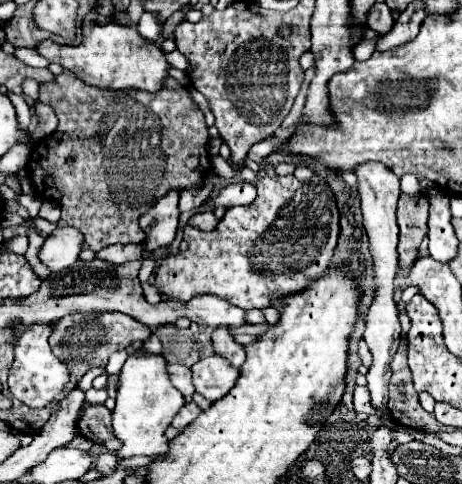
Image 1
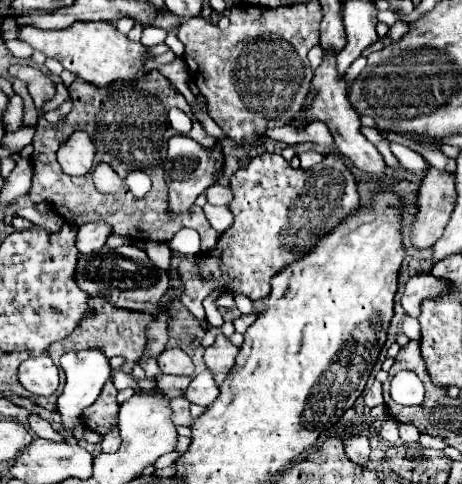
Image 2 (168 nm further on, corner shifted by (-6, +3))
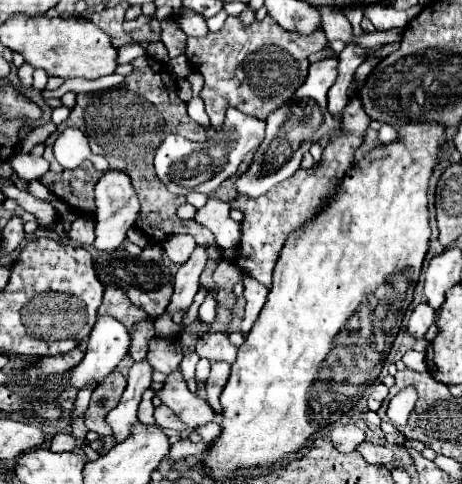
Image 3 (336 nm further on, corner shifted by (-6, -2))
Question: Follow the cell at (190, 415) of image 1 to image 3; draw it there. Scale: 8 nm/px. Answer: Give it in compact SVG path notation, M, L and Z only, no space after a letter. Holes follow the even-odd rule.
M159 405L159 407L155 409L155 421L157 421L157 425L163 427L163 429L175 429L175 431L179 431L179 433L183 433L183 431L187 429L185 425L181 425L179 417L175 417L175 413L171 413L171 409L169 409L167 405Z

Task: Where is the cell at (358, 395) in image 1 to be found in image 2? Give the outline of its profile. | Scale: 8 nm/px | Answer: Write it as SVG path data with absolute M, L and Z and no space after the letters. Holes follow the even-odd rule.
M373 382L371 390L365 394L365 404L369 408L373 408L377 404L383 404L383 388L381 388L381 382Z

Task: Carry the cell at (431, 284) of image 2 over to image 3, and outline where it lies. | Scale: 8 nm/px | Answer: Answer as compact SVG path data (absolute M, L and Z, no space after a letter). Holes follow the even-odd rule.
M425 301L419 303L411 317L409 317L409 323L407 323L407 329L415 335L415 337L423 337L427 333L427 329L433 325L433 319L435 319L435 311L431 311L431 305L427 305Z

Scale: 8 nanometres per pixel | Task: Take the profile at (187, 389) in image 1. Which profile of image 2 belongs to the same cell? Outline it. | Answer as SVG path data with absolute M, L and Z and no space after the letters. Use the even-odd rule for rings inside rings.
M167 348L157 358L157 364L163 374L175 374L175 376L191 376L193 374L193 362L181 348Z

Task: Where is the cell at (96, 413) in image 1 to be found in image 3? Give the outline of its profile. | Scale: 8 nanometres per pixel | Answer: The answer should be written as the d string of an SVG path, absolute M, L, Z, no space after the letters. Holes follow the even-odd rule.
M115 371L111 373L111 377L101 381L99 387L95 387L89 409L85 413L85 427L89 431L95 431L99 435L111 435L111 429L105 423L105 415L119 403L121 393L125 391L125 385L127 385L125 377Z

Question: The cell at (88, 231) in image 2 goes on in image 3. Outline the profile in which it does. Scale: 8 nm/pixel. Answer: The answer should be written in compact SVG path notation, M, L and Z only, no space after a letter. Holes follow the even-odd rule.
M107 171L95 187L95 205L97 205L97 213L95 213L93 247L97 251L117 249L123 243L127 231L133 227L137 213L139 213L139 201L137 201L133 187L131 187L131 179L121 171Z

